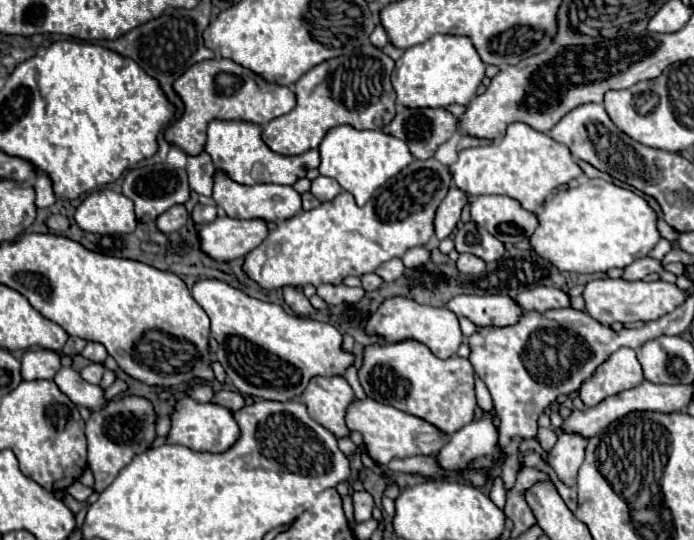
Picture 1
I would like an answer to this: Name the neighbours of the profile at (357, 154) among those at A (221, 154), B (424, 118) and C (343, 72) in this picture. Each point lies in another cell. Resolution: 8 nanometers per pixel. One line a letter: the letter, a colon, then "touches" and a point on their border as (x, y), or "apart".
A: touches (318, 157)
B: touches (399, 139)
C: touches (347, 124)

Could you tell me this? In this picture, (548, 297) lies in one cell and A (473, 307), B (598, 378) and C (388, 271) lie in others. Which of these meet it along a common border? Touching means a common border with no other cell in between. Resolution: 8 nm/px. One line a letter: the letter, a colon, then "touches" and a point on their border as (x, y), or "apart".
A: touches (518, 305)
B: apart
C: apart

